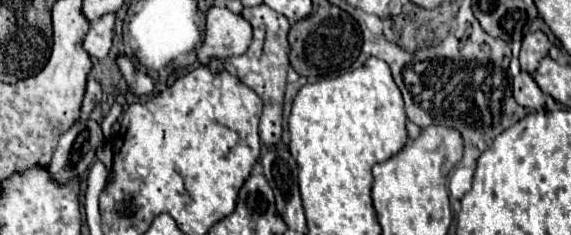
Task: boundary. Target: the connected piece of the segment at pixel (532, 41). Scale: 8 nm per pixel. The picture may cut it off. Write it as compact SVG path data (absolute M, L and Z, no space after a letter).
M543 32L526 33L518 57L521 70L533 74L537 70L537 64L541 62L541 58L548 55L549 46L551 44Z

